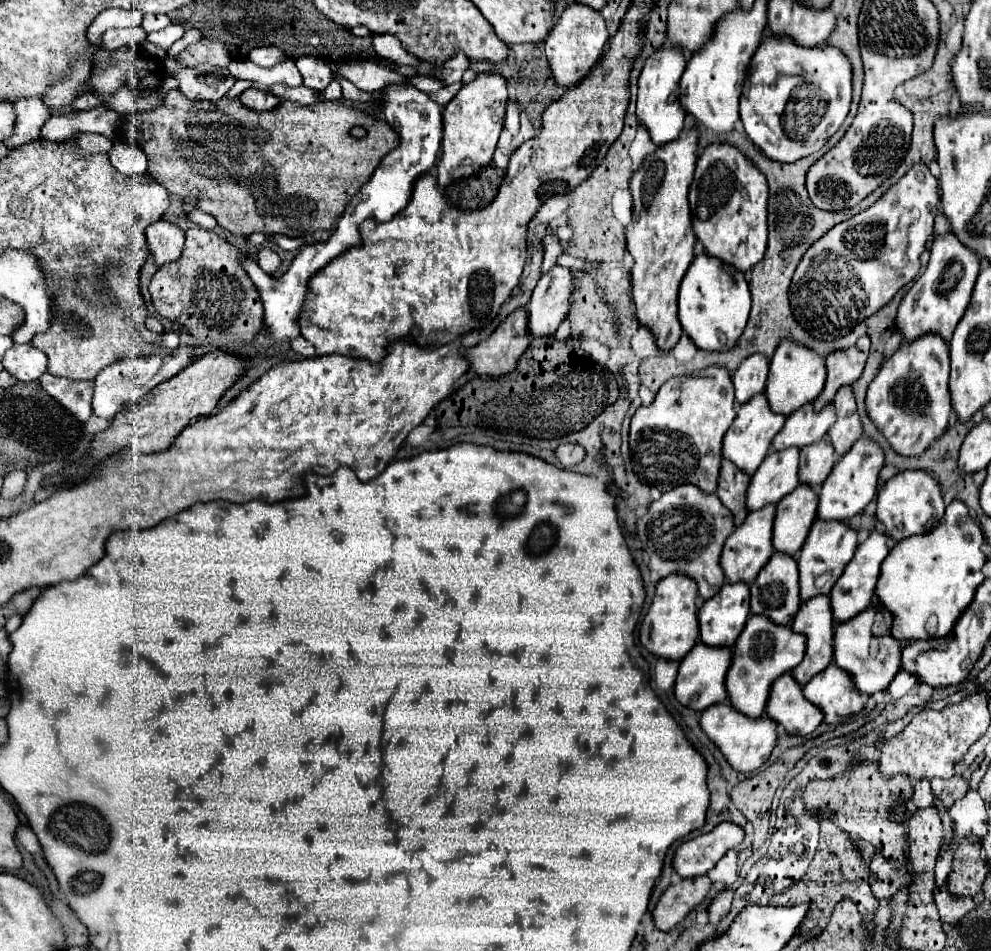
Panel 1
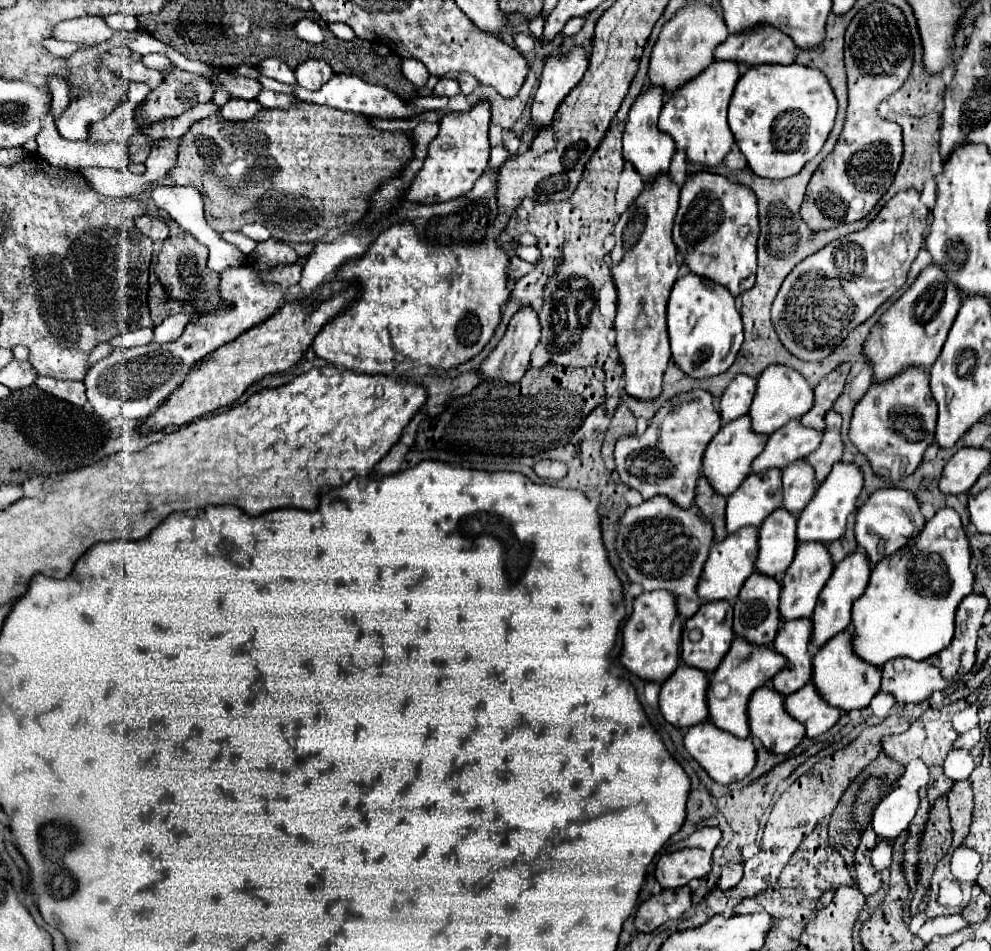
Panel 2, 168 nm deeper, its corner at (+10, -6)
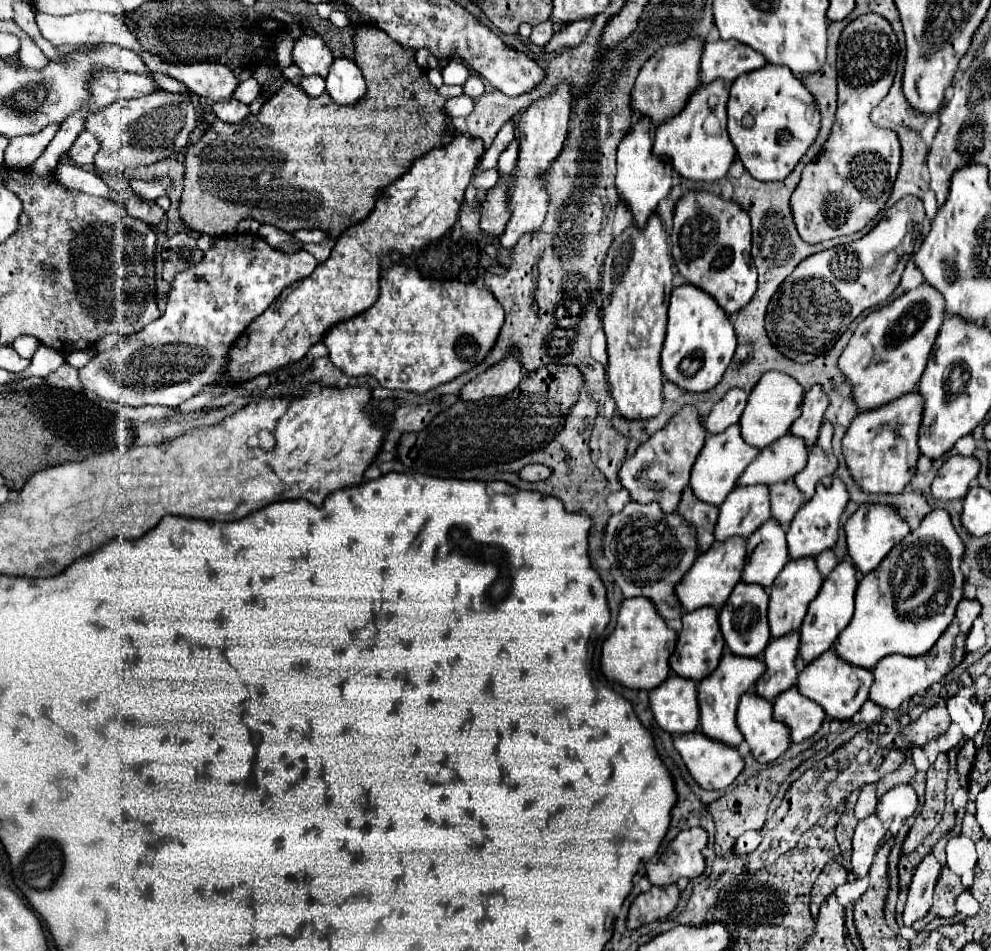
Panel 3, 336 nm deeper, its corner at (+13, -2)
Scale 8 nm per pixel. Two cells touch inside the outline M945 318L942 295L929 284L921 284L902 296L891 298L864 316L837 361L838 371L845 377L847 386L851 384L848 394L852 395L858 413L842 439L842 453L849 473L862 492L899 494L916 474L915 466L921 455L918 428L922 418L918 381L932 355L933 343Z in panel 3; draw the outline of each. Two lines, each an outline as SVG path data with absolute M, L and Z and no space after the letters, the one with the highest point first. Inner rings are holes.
M924 283L872 309L869 315L858 322L849 344L837 361L838 371L845 377L847 386L851 384L848 394L852 395L857 413L876 411L876 408L886 407L889 403L894 403L897 399L902 399L918 389L918 381L932 355L933 343L945 318L942 295L929 287L929 284Z
M918 391L889 403L886 407L876 408L876 411L860 412L851 422L842 439L842 453L845 463L862 492L867 494L899 494L903 492L916 474L915 466L921 455L918 447L918 428L922 418L922 399Z

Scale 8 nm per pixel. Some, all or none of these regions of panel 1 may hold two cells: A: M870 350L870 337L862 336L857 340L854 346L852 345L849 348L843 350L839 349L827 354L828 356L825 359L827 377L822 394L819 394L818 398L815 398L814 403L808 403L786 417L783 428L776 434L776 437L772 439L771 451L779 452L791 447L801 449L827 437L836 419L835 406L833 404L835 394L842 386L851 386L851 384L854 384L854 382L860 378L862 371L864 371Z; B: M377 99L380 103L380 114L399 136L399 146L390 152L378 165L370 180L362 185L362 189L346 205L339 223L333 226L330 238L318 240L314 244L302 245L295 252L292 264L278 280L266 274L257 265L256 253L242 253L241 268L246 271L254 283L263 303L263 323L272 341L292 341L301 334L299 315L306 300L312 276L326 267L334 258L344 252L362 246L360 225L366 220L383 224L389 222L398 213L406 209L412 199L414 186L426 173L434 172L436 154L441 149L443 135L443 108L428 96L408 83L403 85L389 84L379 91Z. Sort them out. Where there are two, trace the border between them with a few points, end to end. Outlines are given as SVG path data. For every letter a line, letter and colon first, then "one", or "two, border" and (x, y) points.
A: two, border (813, 403), (813, 409), (817, 412), (828, 403), (832, 403)
B: one

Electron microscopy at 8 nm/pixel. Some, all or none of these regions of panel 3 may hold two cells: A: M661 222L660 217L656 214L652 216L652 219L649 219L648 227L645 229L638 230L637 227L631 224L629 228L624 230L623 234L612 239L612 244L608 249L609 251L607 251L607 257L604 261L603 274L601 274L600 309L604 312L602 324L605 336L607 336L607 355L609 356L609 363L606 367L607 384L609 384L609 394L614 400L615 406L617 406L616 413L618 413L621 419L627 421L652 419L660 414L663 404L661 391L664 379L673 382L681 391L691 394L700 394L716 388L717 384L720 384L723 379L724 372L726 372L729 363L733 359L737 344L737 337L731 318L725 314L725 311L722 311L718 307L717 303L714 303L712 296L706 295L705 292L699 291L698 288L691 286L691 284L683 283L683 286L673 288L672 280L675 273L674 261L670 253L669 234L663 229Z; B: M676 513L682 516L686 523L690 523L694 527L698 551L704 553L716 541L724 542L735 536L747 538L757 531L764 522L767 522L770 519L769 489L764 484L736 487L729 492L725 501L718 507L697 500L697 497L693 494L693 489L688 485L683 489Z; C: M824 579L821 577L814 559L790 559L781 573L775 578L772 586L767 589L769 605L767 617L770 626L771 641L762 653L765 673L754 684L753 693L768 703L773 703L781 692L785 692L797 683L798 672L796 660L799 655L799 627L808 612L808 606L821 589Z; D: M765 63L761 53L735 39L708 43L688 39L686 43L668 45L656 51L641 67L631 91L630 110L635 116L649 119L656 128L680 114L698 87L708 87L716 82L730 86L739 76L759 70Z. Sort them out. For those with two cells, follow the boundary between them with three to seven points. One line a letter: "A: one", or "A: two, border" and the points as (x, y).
A: two, border (674, 288), (669, 296), (665, 335), (659, 355), (659, 365), (664, 378)
B: two, border (720, 507), (713, 531), (713, 537), (716, 540)
C: two, border (798, 631), (793, 630), (785, 635), (771, 639)
D: two, border (704, 43), (701, 60), (698, 65), (698, 82), (700, 86)

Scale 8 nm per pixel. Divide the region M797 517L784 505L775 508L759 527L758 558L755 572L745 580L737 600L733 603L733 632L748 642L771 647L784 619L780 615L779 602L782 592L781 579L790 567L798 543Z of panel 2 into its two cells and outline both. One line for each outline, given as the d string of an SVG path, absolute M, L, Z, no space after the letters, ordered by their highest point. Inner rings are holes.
M784 505L775 508L759 527L755 571L781 581L799 544L796 532L797 517Z
M753 572L745 580L737 600L733 603L733 632L748 642L761 646L771 647L776 639L778 630L784 619L780 615L779 602L782 592L782 583L777 578L766 576L760 572Z

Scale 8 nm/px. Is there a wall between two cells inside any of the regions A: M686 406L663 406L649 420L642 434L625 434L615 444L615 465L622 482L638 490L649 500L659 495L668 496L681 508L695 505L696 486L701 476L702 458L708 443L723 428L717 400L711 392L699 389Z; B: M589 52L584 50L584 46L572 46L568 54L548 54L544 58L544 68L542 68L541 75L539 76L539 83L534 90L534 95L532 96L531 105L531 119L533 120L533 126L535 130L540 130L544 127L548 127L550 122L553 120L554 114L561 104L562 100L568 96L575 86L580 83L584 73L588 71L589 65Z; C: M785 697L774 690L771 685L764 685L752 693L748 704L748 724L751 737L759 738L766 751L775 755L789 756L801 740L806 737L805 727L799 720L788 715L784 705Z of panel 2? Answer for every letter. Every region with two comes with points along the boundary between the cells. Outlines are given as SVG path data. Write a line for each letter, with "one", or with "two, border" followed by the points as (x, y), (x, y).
A: one
B: one
C: one

